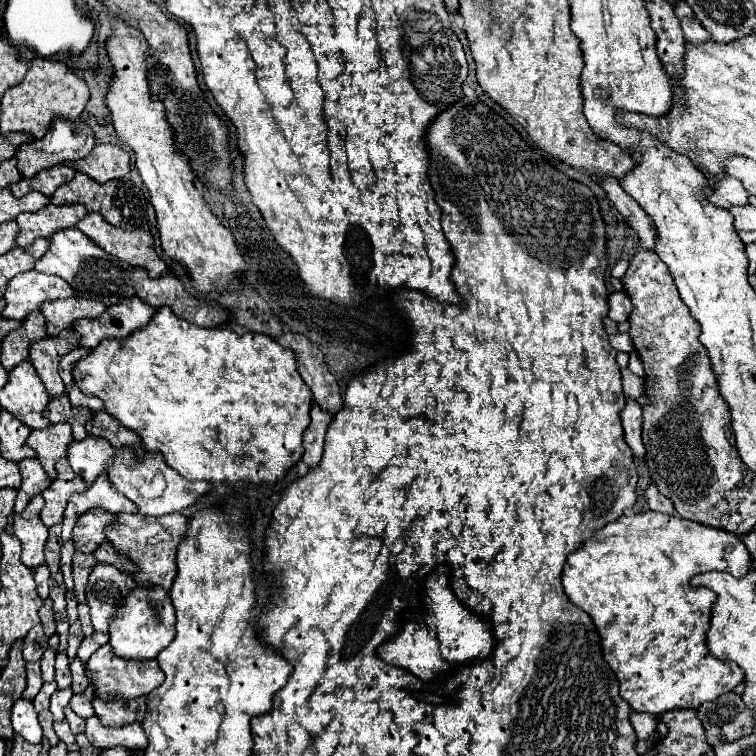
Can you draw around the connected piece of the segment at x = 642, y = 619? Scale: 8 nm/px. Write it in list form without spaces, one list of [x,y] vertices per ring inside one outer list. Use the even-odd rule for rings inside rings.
[[[649,510],[621,516],[599,528],[593,538],[585,540],[567,556],[561,580],[569,602],[591,616],[601,638],[603,658],[619,680],[621,698],[635,712],[661,716],[673,708],[699,708],[703,702],[711,702],[717,696],[731,692],[745,678],[735,662],[721,662],[711,656],[705,634],[709,630],[715,594],[707,588],[691,588],[689,580],[709,570],[721,570],[741,578],[749,572],[749,564],[751,556],[739,536]]]

